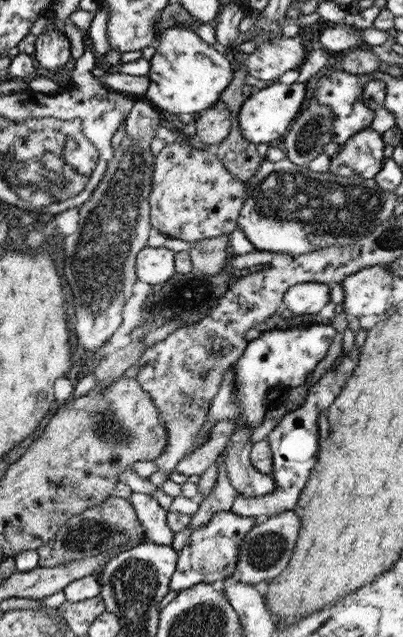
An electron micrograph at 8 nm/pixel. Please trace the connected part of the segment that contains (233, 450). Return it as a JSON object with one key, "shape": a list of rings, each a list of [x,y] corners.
{"shape":[[[238,426],[232,432],[223,449],[221,460],[225,464],[225,473],[233,489],[243,497],[260,497],[276,492],[276,481],[272,474],[262,474],[253,467],[250,453],[252,428]]]}

